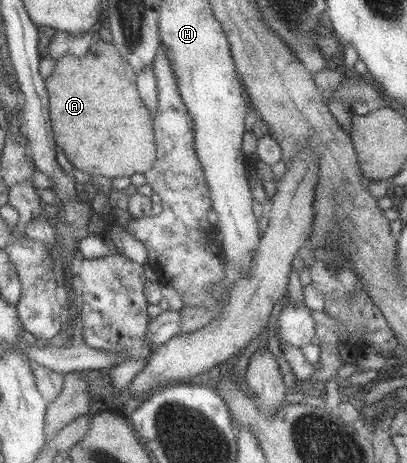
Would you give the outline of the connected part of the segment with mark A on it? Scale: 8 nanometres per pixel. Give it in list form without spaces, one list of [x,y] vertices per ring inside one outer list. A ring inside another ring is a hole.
[[[96,41],[88,52],[77,57],[67,55],[56,59],[50,76],[45,78],[49,104],[49,121],[56,144],[64,150],[68,162],[91,176],[106,178],[144,174],[156,160],[152,121],[148,109],[134,86],[136,74],[116,52],[111,43]]]

